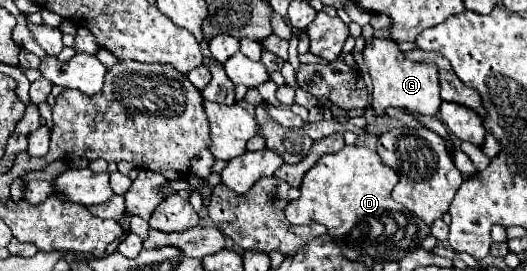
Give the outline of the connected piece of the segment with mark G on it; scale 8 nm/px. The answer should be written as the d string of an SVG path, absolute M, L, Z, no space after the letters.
M374 38L370 46L364 48L364 62L372 78L372 110L380 116L386 114L386 108L400 108L412 114L438 116L440 114L440 82L436 64L416 64L404 58L394 40Z

